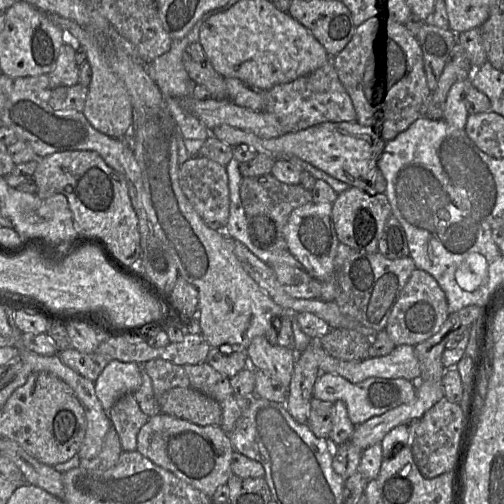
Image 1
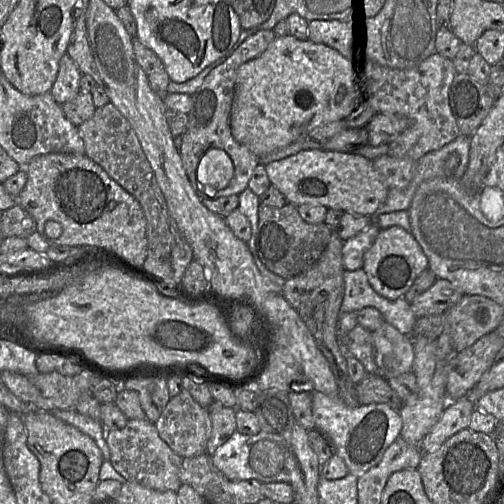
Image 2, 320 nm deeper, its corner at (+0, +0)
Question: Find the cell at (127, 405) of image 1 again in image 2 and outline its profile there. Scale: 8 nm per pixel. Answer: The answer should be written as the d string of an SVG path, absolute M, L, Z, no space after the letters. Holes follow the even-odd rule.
M130 419L122 429L106 429L105 439L110 452L109 461L125 480L159 492L177 492L181 487L179 473L183 458L168 447L149 420Z

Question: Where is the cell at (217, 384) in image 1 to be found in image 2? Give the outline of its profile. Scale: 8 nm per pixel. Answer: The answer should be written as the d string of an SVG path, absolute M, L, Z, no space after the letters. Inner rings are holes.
M213 401L208 407L211 419L211 433L206 453L212 458L216 449L224 444L236 430L235 408L225 407Z

